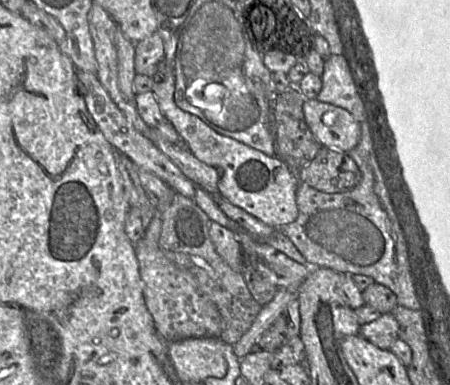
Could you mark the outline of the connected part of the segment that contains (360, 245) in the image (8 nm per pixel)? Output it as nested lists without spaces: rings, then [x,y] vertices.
[[[365,121],[360,123],[357,145],[346,154],[355,161],[360,171],[358,184],[350,191],[329,194],[300,183],[296,189],[297,218],[277,230],[289,238],[309,266],[370,277],[375,283],[389,288],[395,294],[398,305],[418,310],[404,241],[375,161]]]

